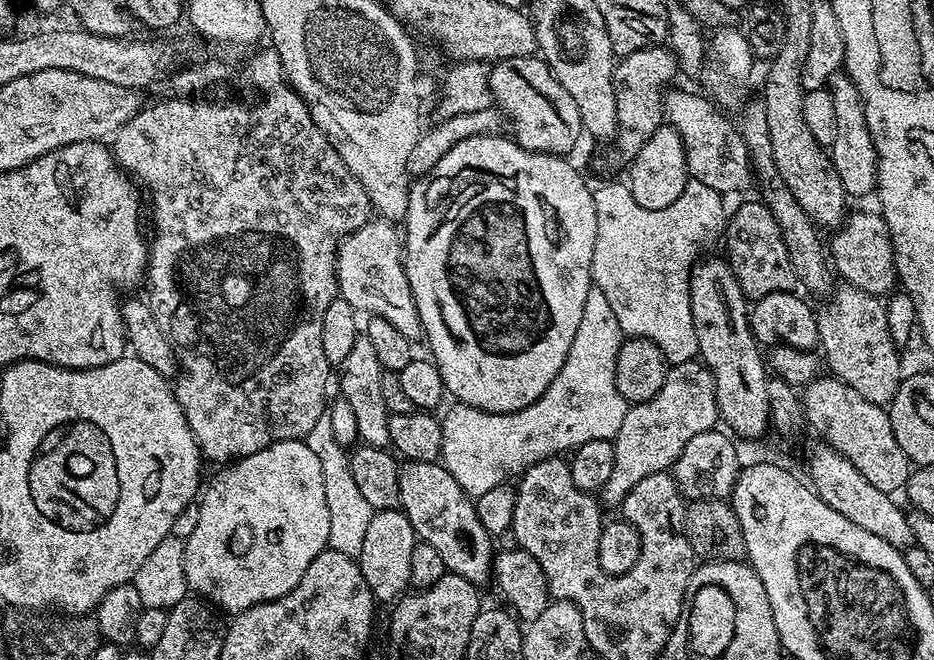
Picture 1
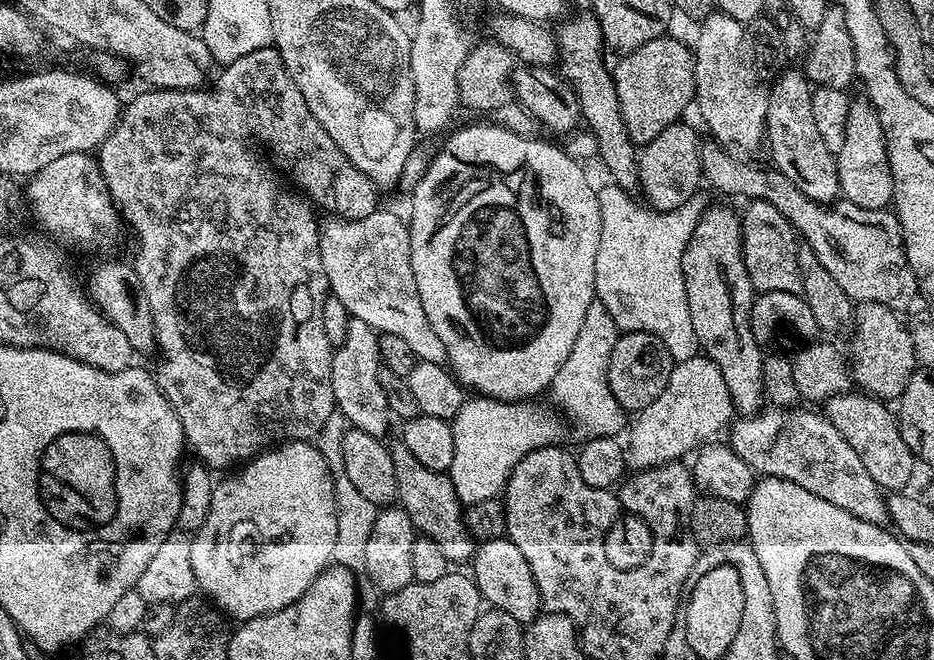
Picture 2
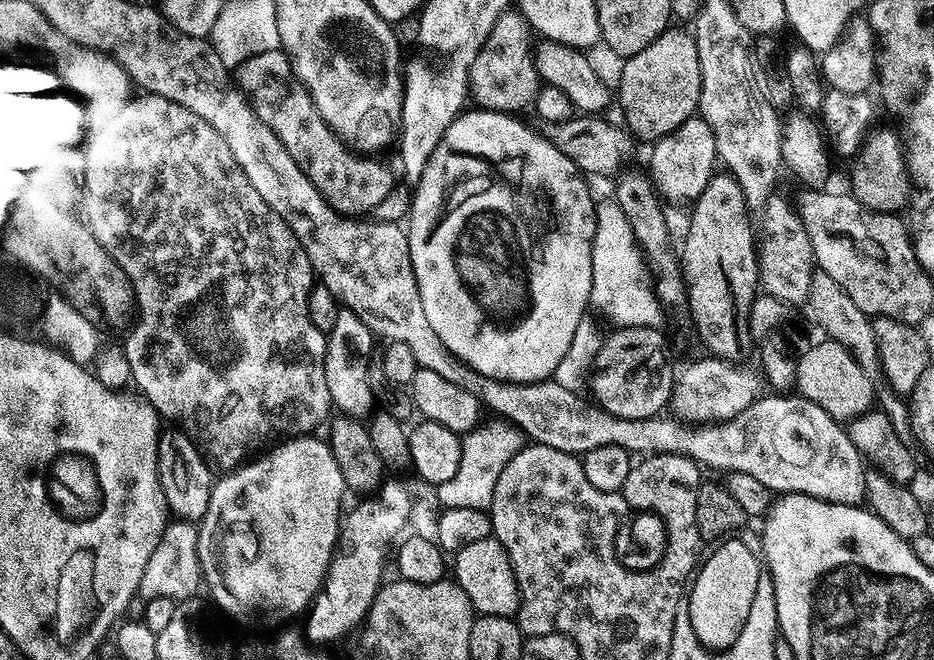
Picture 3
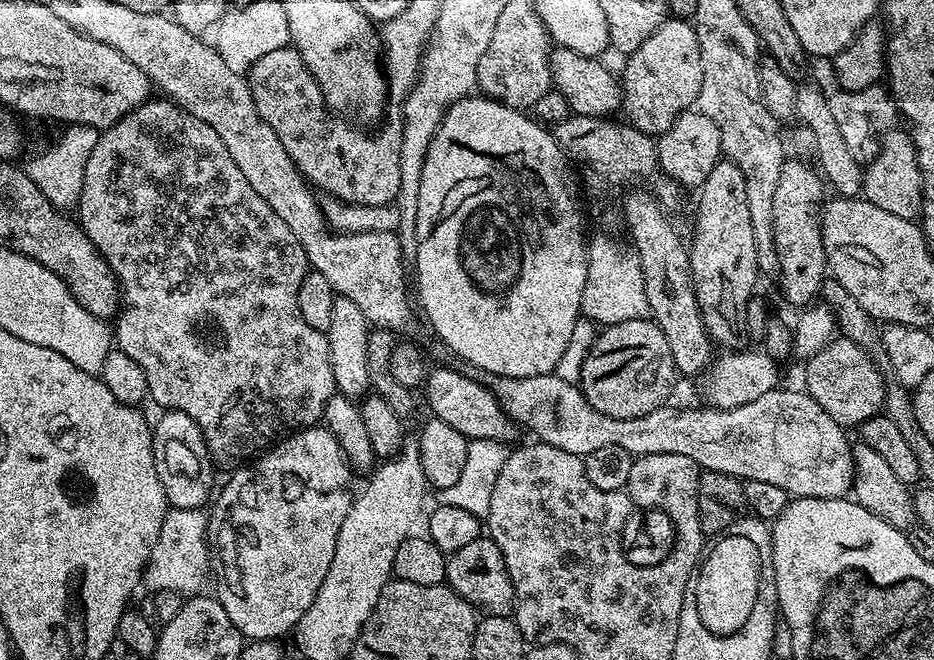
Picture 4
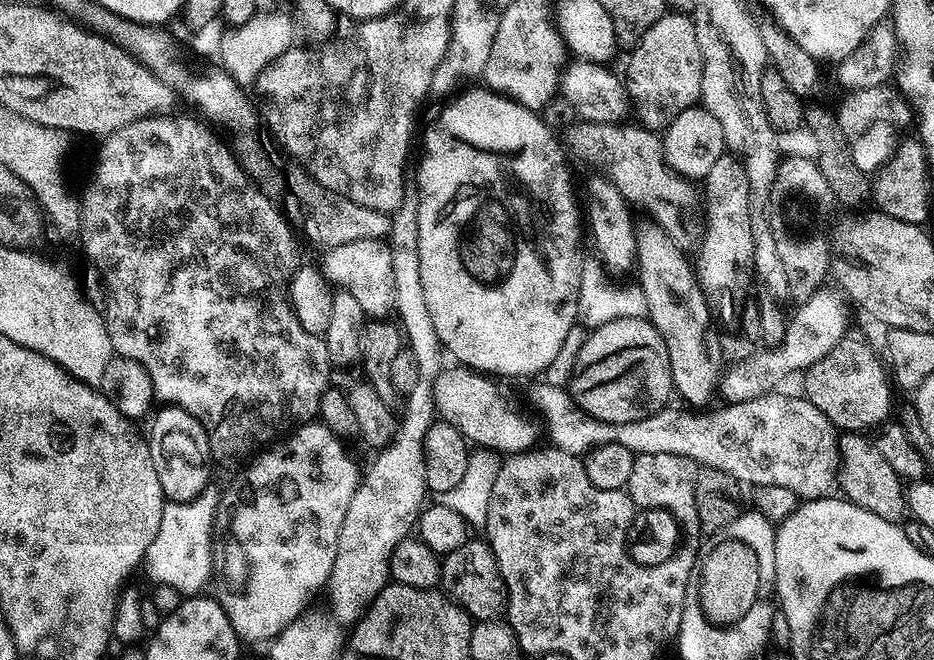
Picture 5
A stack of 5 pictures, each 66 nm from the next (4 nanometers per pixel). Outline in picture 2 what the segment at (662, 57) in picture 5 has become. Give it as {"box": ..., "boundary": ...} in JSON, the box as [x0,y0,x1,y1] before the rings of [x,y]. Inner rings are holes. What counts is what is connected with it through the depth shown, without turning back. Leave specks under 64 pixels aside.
{"box":[611,34,696,146],"boundary":[[[672,34],[654,38],[646,46],[621,55],[620,60],[611,69],[612,81],[618,94],[618,106],[622,106],[624,131],[630,134],[632,143],[643,146],[654,142],[666,126],[677,123],[680,116],[689,107],[693,107],[696,98],[696,66],[694,52]]]}

